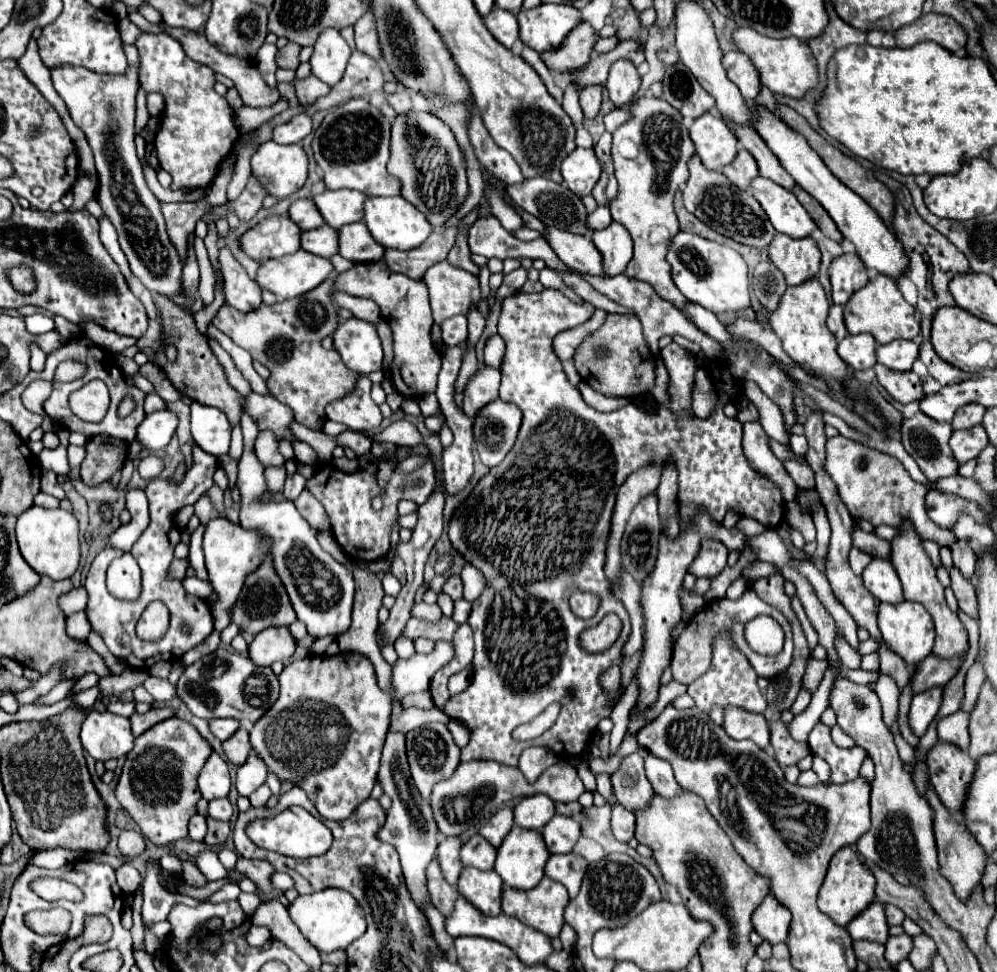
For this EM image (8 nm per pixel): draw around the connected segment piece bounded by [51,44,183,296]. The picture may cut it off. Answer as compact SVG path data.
M123 44L123 52L127 56L129 66L127 66L127 72L123 72L119 76L97 74L97 72L91 72L87 68L77 68L77 66L61 66L61 68L51 70L51 78L53 78L53 86L55 86L57 94L65 100L73 122L85 132L87 142L91 142L91 150L95 154L95 168L99 174L97 200L99 200L101 208L105 210L105 214L111 218L111 222L119 234L119 244L129 260L131 272L135 276L139 276L141 282L151 292L159 292L165 296L181 296L183 294L183 290L181 290L181 262L179 262L179 256L177 256L169 236L167 236L165 220L163 220L161 210L159 210L159 202L145 184L141 162L137 158L135 144L133 144L133 138L135 138L135 94L139 90L139 54L137 54L137 48L129 46L129 44Z

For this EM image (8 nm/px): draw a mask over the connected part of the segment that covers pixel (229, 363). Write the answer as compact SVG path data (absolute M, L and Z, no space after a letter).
M209 340L209 344L211 344L211 348L213 348L213 352L215 352L215 356L219 358L219 362L221 362L221 366L223 366L223 370L225 370L225 376L227 376L227 382L237 390L237 392L241 392L243 396L251 390L251 386L249 386L249 382L243 378L243 374L239 372L239 368L235 366L235 362L231 360L231 356L215 342L215 340Z

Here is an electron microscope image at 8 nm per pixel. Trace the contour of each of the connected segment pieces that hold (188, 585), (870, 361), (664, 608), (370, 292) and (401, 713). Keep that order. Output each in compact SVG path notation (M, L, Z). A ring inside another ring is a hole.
M183 578L183 588L187 594L197 596L197 598L207 598L209 592L213 590L209 582L203 582L199 578Z
M849 334L839 342L837 352L853 370L867 370L877 362L875 348L877 342L871 334Z
M699 516L695 520L695 528L683 528L683 520L679 520L681 532L675 540L667 540L667 536L659 536L659 552L655 560L655 568L651 570L651 576L641 584L641 598L639 604L643 608L643 648L641 648L641 660L637 670L633 672L633 678L637 680L639 686L639 696L635 706L629 712L629 720L635 716L647 712L653 702L657 700L659 694L659 680L665 668L671 662L671 652L673 652L673 642L671 642L671 630L681 622L681 602L679 602L679 592L683 588L683 578L687 574L687 568L691 566L691 560L695 560L699 552L699 542L713 538L723 542L729 550L743 550L745 548L745 534L739 532L737 528L725 528L723 524L715 524L711 516Z
M369 262L369 264L355 264L351 270L339 274L335 284L337 284L337 290L343 290L351 296L371 298L381 308L383 318L393 330L395 362L391 368L391 378L399 394L419 398L423 394L435 392L437 374L441 368L441 354L431 342L433 318L431 318L425 282L411 280L405 274L387 272L387 266L383 262Z
M395 700L395 704L391 704L391 720L389 720L389 730L391 732L409 732L415 730L427 722L449 722L449 716L445 712L441 712L439 708L431 708L431 710L419 710L415 706L411 708L403 708L401 700Z

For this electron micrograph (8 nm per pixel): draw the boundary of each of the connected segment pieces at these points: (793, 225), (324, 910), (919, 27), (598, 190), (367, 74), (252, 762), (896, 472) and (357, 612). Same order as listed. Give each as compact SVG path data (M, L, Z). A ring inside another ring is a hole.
M757 176L751 182L751 194L763 206L775 230L793 238L805 238L817 228L807 210L795 198L795 194L779 188L779 184L775 184L773 180Z
M327 888L327 890L315 892L315 894L299 896L297 900L293 900L289 904L287 912L289 912L291 920L299 926L301 934L321 954L329 954L329 952L335 952L335 950L345 950L353 940L357 940L365 932L365 914L363 914L363 910L359 910L357 900L345 890Z
M929 12L913 24L907 24L895 32L899 48L911 48L917 42L937 42L949 52L955 52L967 44L967 32L951 16Z
M601 164L601 178L599 178L599 182L595 184L595 188L593 188L593 196L595 196L595 200L597 200L599 204L605 204L605 202L607 202L607 200L605 200L605 186L607 186L607 182L609 182L609 174L607 174L605 164Z
M353 50L341 82L333 86L331 92L319 98L313 106L301 106L301 108L305 112L309 112L309 108L311 110L331 110L351 98L369 98L373 92L381 92L383 84L385 84L385 74L381 66L371 56L359 50Z
M251 752L247 762L245 762L245 766L237 770L237 782L235 782L235 786L237 786L237 790L239 790L239 786L247 788L245 792L239 792L239 794L248 797L251 792L255 792L265 782L265 778L267 778L267 764L263 764L255 756L255 752Z
M837 436L837 438L827 440L825 470L835 480L839 496L849 508L853 518L863 518L871 522L873 526L889 524L895 528L901 526L903 522L911 522L921 538L935 540L939 546L949 546L957 540L949 530L943 530L929 520L925 512L927 488L915 482L895 456L869 448L851 438Z
M355 568L353 570L353 578L355 578L355 604L353 604L353 620L351 620L351 628L343 634L339 634L337 638L337 644L341 648L341 652L357 652L357 654L363 654L371 660L371 664L375 666L375 672L377 672L377 684L383 688L383 692L391 692L391 668L389 664L383 660L381 656L381 650L377 646L377 638L375 638L375 630L377 630L377 612L379 608L383 606L381 600L385 596L383 592L383 586L381 586L381 580L377 574L373 572L367 572L363 568Z

